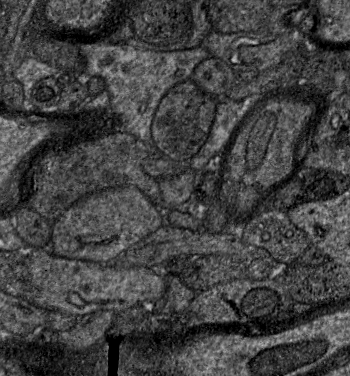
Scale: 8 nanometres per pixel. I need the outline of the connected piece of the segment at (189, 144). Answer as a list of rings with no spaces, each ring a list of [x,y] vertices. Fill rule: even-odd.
[[[191,79],[176,84],[160,100],[151,134],[159,154],[174,162],[188,162],[208,138],[215,118],[217,98],[203,92]]]

